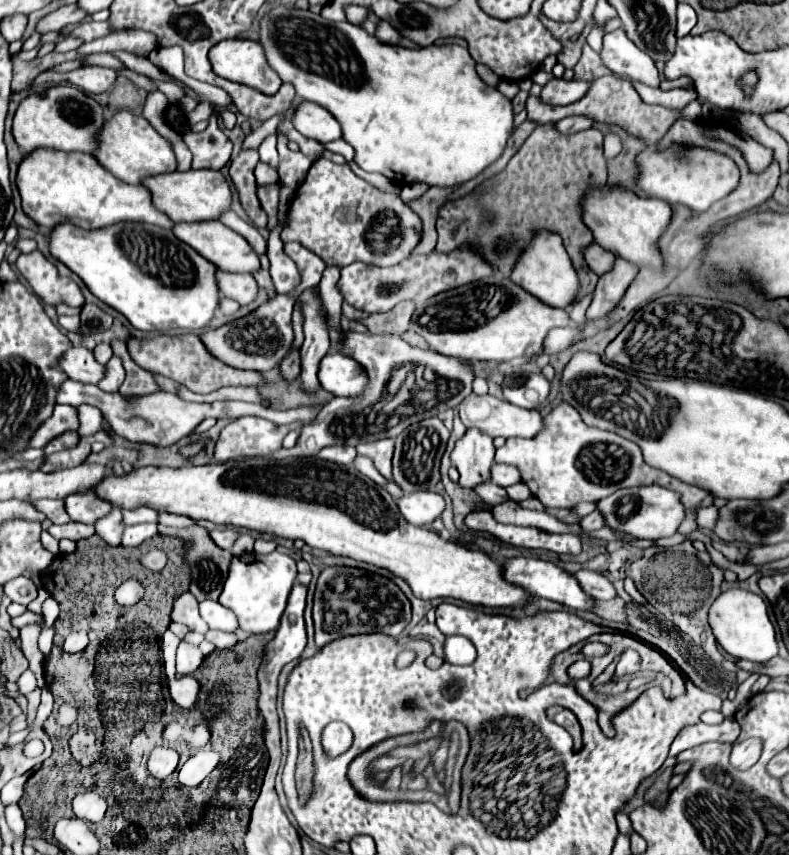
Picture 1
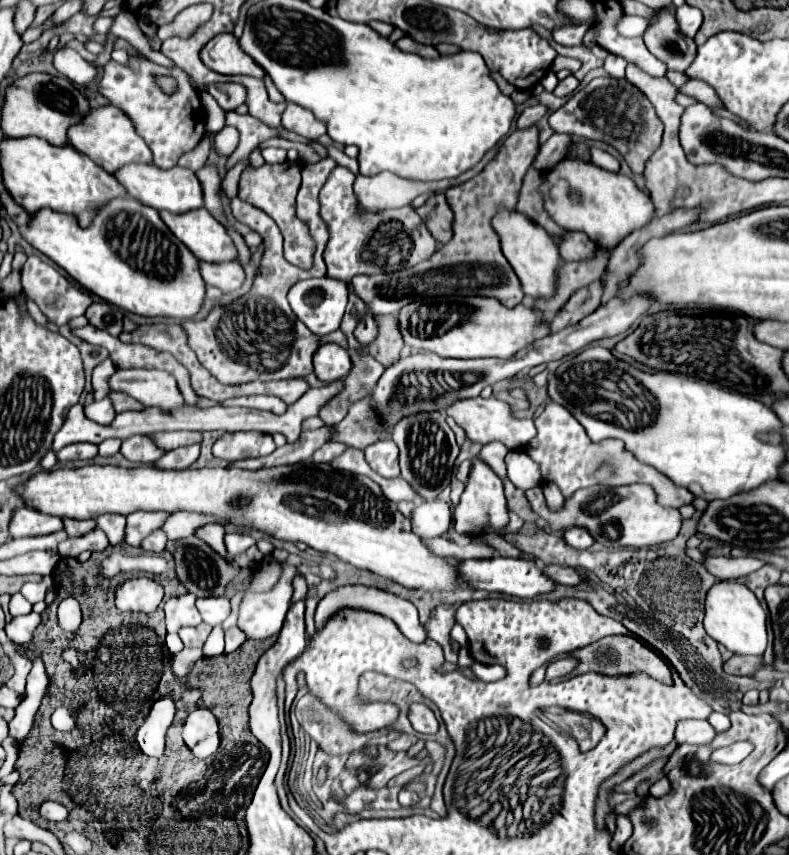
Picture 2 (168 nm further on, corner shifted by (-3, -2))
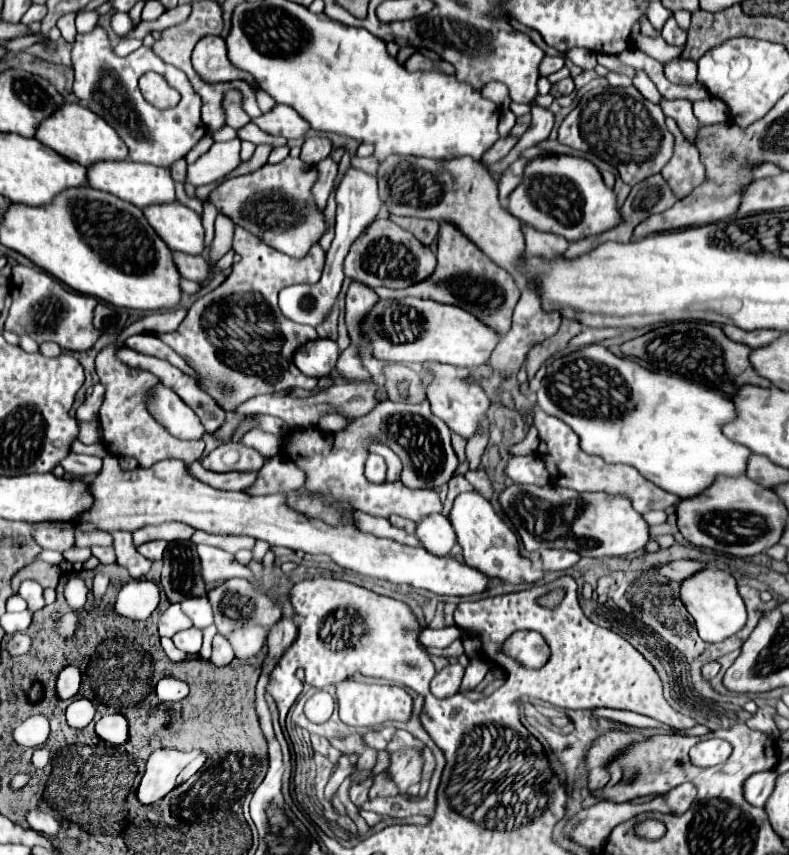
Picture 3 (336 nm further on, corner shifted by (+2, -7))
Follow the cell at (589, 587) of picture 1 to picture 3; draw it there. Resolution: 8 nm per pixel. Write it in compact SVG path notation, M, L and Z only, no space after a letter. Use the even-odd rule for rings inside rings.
M461 493L451 509L451 525L457 533L457 543L463 549L465 563L473 569L479 569L491 579L503 583L533 583L543 577L543 571L535 571L531 561L521 557L519 543L515 533L505 525L505 521L493 511L491 503L479 493Z

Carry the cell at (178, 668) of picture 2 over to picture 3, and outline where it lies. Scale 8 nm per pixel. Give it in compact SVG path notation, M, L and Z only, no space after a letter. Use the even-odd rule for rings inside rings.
M164 677L156 685L156 695L161 703L181 701L189 694L186 682L171 677Z

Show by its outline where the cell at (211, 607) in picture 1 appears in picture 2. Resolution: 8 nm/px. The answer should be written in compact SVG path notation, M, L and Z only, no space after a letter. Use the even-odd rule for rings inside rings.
M224 596L222 598L198 598L196 606L198 606L200 614L202 614L202 620L206 624L210 624L210 626L222 624L232 612L230 600L224 598Z

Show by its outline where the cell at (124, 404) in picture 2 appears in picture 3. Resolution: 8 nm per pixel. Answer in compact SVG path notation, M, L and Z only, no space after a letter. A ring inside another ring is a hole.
M115 341L105 345L95 359L95 369L101 379L101 385L105 387L105 399L99 409L99 423L103 429L103 445L107 453L115 457L135 457L139 467L155 465L157 461L165 459L181 459L181 461L197 461L203 457L205 441L181 441L173 437L147 409L145 405L145 389L151 385L151 373L145 373L143 369L127 367L123 361L119 361L117 353L119 349L125 349L125 341Z

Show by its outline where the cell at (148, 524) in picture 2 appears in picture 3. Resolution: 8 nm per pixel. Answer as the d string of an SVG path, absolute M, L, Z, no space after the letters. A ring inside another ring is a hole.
M161 523L161 525L147 525L143 529L133 531L133 541L135 545L141 545L153 539L165 539L169 543L179 539L191 539L193 533L195 529L185 523Z

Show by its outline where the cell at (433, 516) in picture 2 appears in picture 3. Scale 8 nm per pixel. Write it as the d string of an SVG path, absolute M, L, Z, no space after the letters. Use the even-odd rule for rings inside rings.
M441 513L425 517L417 525L417 537L419 537L421 545L437 557L449 555L451 549L457 543L457 537L455 537L455 531L453 531L451 523Z

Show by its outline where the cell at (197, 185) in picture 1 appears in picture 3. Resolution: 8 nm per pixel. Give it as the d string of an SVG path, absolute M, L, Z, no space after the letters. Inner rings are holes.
M97 161L97 165L89 165L87 169L89 187L101 189L107 193L113 193L119 199L125 199L133 203L135 207L143 209L149 205L161 205L175 201L175 187L169 169L147 165L147 163L135 163L135 161Z

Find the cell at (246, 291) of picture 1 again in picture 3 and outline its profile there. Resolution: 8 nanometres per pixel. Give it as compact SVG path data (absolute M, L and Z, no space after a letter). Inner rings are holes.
M173 251L173 261L175 261L181 277L191 279L191 281L203 281L209 273L209 263L203 257L193 257L187 253Z

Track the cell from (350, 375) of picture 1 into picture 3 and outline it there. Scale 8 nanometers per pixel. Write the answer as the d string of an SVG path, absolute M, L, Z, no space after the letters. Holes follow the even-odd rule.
M331 339L307 341L297 353L293 353L293 363L299 371L309 377L323 377L335 369L339 357L339 347Z

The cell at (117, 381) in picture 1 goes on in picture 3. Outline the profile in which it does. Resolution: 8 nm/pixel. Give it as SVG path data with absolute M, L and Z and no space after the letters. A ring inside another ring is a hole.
M81 421L79 423L79 441L85 445L101 441L101 425L99 421Z

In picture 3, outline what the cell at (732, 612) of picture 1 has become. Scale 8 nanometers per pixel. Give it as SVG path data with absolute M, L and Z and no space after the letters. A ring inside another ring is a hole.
M715 567L701 569L701 573L695 573L693 577L681 581L679 597L687 607L687 611L691 613L691 617L695 619L699 637L705 639L707 643L717 643L735 635L747 621L745 603L737 591L737 581L729 571Z

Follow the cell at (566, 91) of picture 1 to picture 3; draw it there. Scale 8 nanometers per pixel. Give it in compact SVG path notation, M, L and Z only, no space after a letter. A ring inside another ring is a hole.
M513 135L505 137L505 139L499 139L499 141L489 149L489 153L485 153L485 157L481 159L481 163L487 167L487 165L493 165L493 163L501 161L501 157L505 157L505 155L515 147L515 143L517 143L517 137L513 137Z

